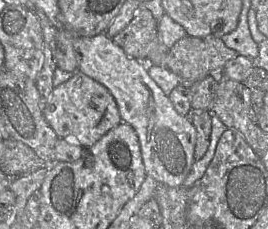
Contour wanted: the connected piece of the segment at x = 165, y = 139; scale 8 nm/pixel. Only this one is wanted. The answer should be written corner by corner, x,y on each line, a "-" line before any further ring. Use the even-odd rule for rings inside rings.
100,33
93,37
77,37
74,39
74,48
80,55
78,71
101,83
108,89
117,104
122,122
131,125
135,130
146,176
152,177
160,185
169,187
183,186
195,162
196,129
189,117
182,116
176,112
168,96
163,93
161,88
149,76
146,63
130,58
106,33

